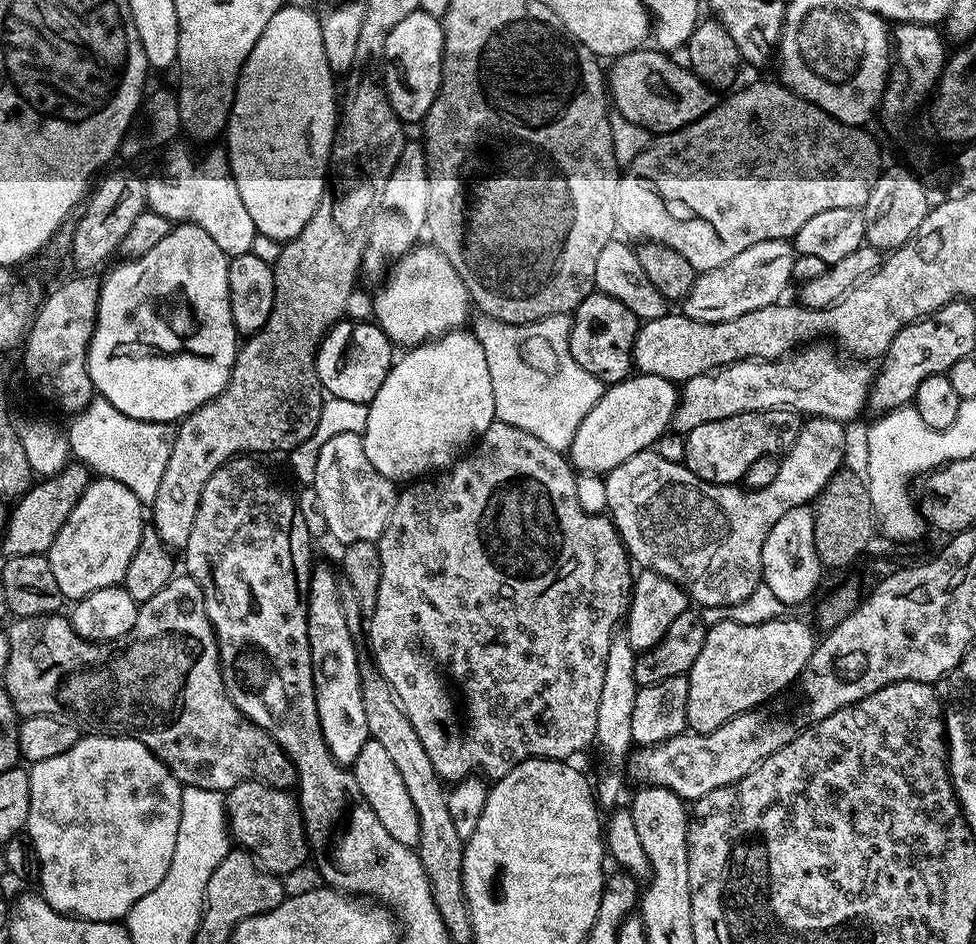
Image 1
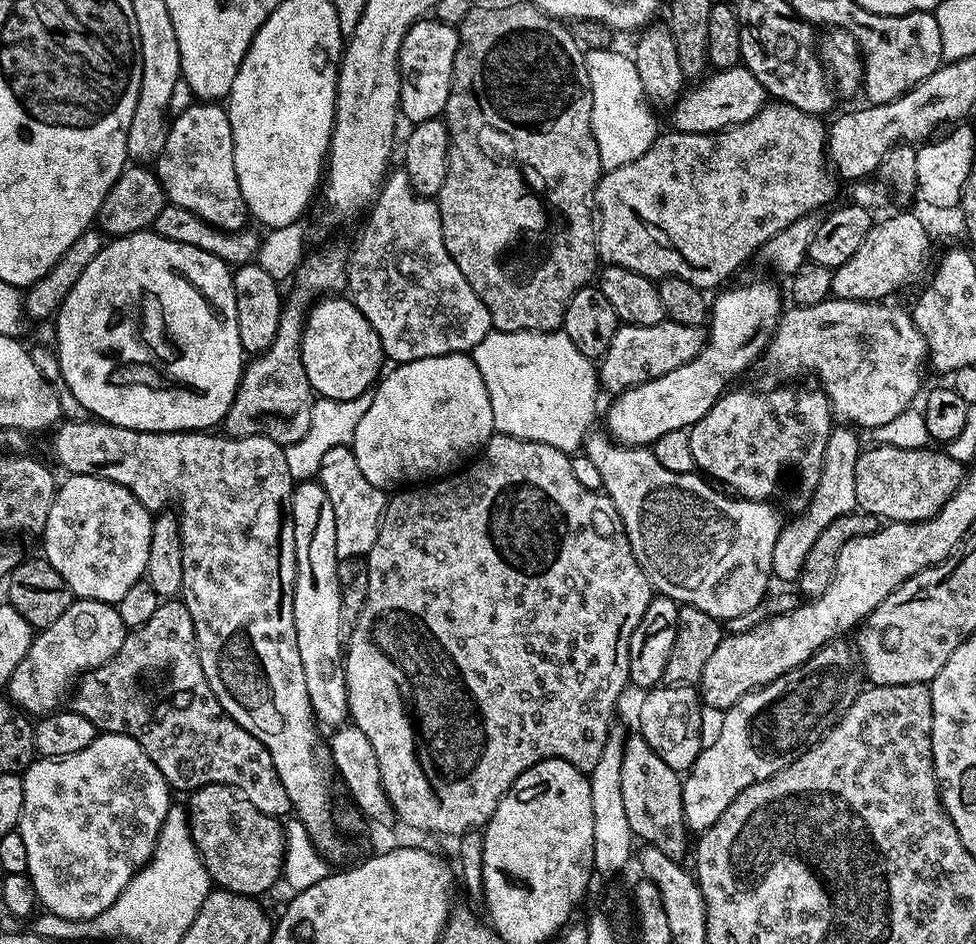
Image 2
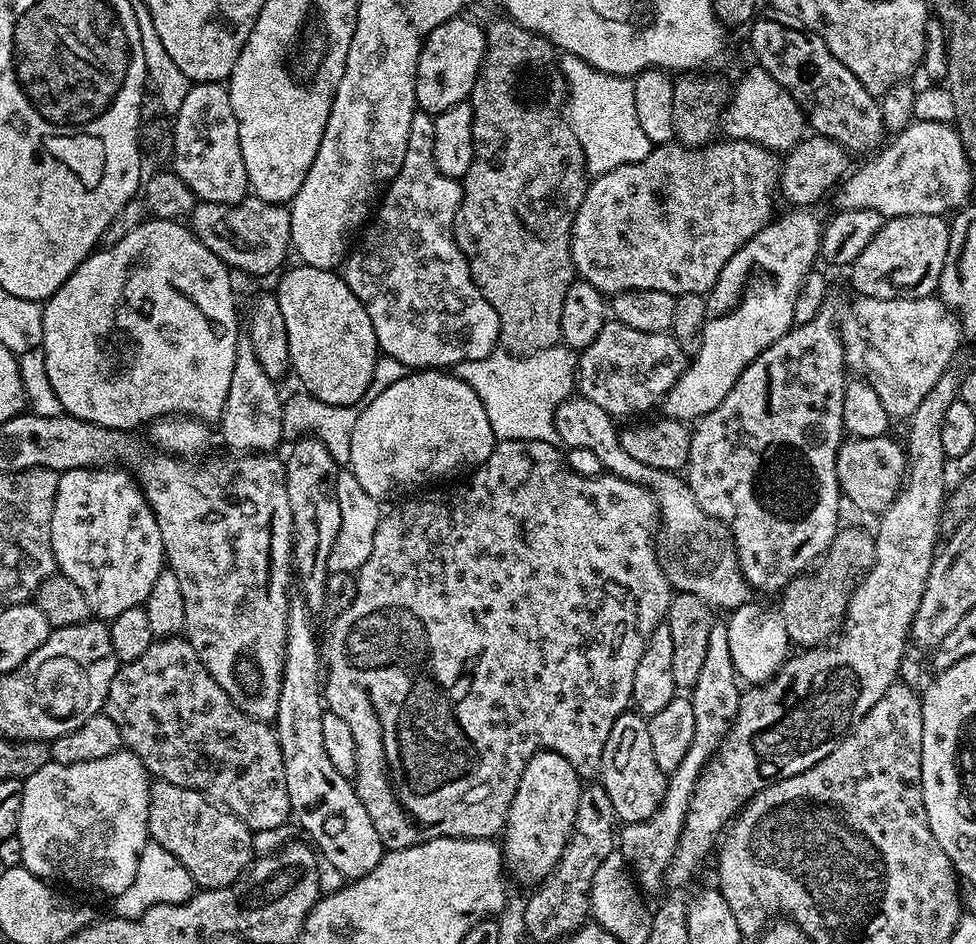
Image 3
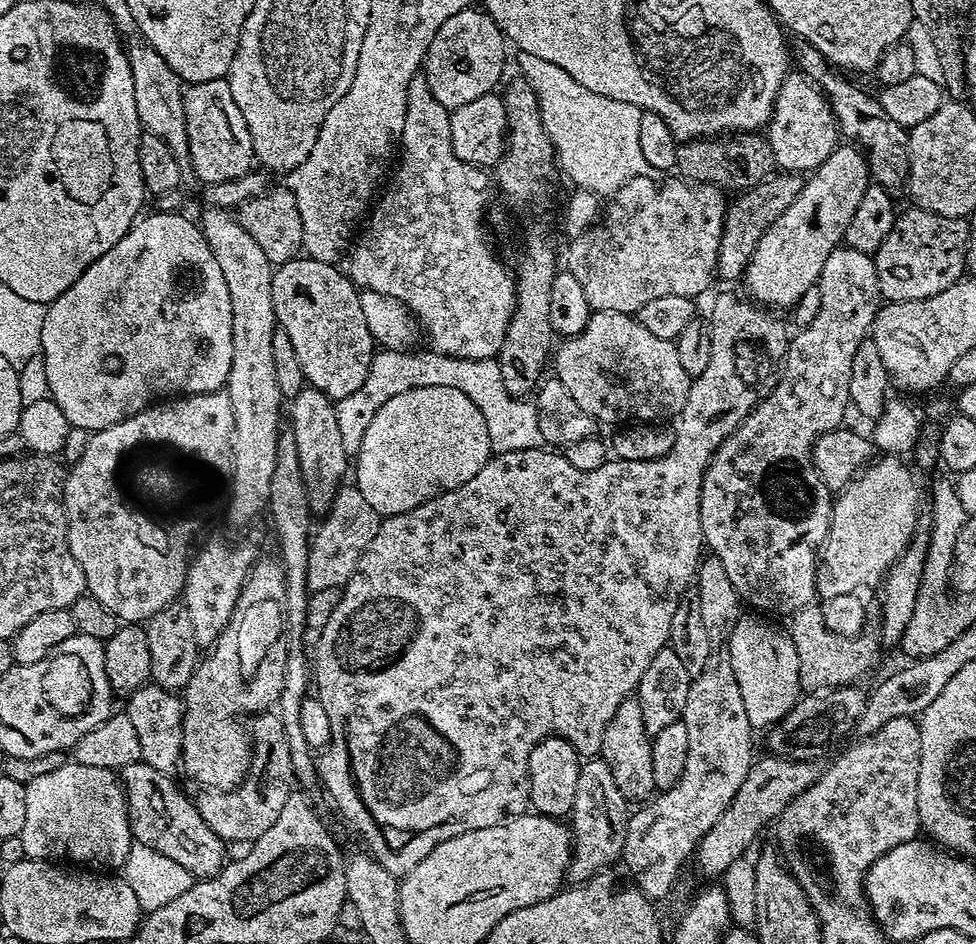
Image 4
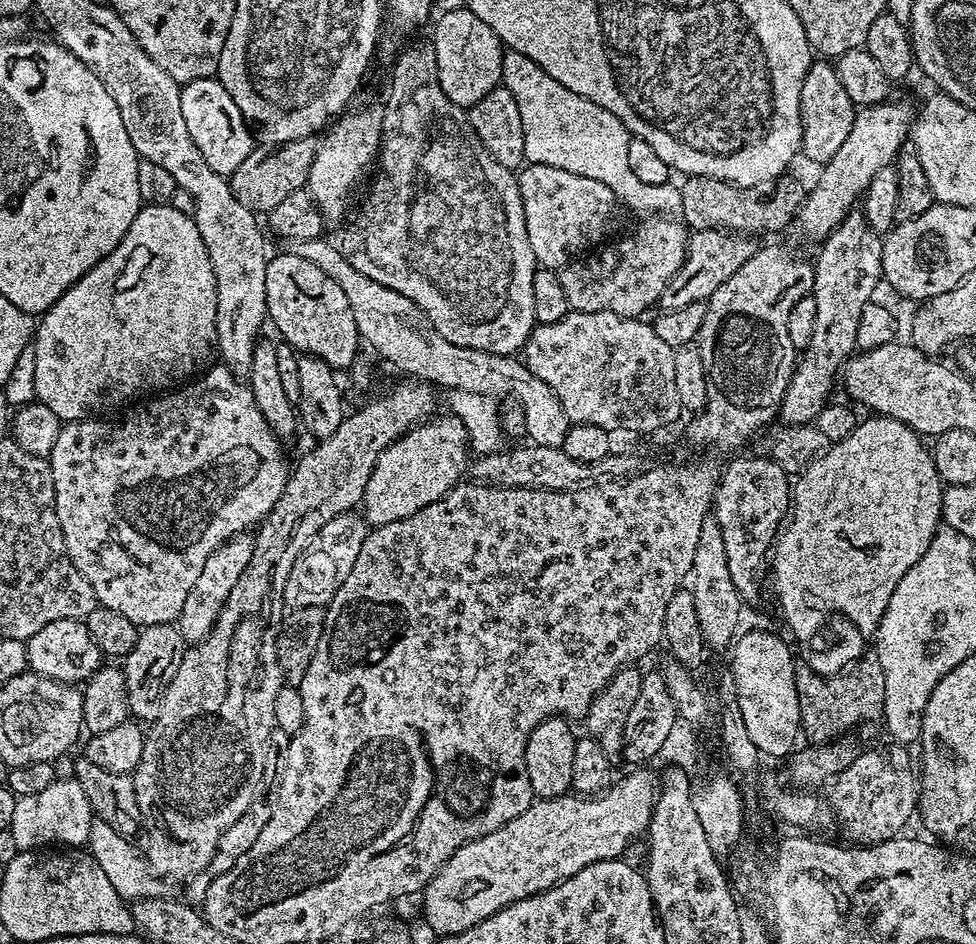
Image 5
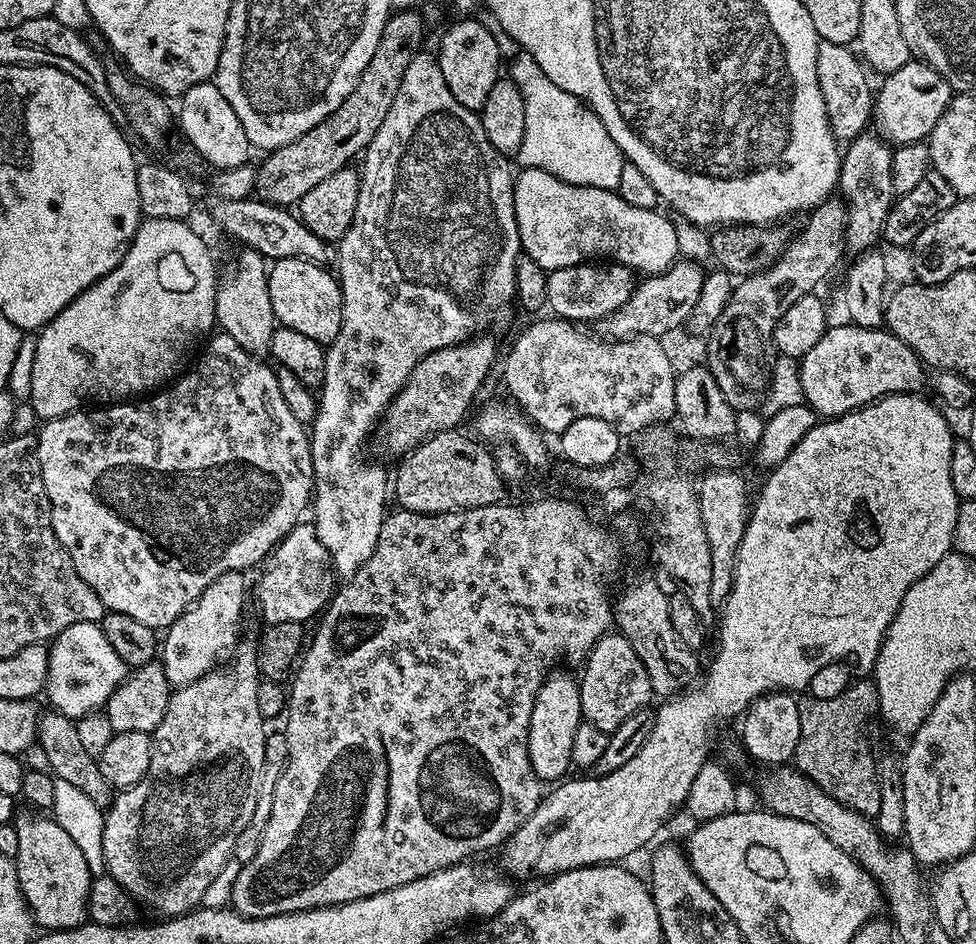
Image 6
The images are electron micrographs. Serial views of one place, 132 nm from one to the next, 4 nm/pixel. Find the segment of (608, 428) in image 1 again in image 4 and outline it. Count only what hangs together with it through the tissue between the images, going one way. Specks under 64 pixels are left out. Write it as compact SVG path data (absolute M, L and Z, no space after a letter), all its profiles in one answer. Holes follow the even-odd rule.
M841 143L805 179L798 198L786 206L786 214L762 234L742 275L742 284L748 287L747 295L761 306L788 310L806 290L817 287L826 258L841 247L846 226L869 183L865 153L851 143Z

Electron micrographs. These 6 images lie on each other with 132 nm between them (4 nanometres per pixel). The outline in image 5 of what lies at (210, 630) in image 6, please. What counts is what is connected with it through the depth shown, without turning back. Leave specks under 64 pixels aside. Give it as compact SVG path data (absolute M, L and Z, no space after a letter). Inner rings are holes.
M251 531L240 532L226 540L210 558L206 558L206 566L202 566L202 574L198 582L194 582L194 590L186 594L186 602L182 602L182 610L178 617L178 627L189 645L199 644L210 634L218 614L222 614L222 606L226 606L226 598L230 598L230 590L242 578L242 570L250 566L250 554L254 554L255 535Z

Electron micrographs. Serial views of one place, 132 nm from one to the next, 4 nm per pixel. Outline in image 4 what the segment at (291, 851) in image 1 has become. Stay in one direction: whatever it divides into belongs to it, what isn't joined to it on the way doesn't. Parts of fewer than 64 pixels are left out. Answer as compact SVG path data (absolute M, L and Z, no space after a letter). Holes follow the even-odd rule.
M137 762L119 769L118 776L122 781L122 791L128 809L128 825L135 843L150 846L154 850L158 850L158 854L166 854L166 858L174 858L174 862L178 862L178 866L182 866L182 870L186 870L194 878L215 876L224 867L226 863L226 857L224 857L225 841L220 840L218 834L214 834L214 830L210 830L210 826L206 826L206 822L200 817L195 803L191 799L187 800L172 785L171 779L173 777L171 775L160 772L149 764Z

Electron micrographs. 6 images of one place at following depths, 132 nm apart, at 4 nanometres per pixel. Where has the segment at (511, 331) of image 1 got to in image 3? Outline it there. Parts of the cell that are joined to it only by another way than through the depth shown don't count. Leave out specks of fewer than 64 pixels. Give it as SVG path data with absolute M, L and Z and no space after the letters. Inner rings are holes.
M557 346L527 354L513 354L507 350L494 350L486 358L467 360L455 365L454 375L466 382L482 398L486 406L486 418L490 418L490 430L494 430L497 441L502 440L541 440L556 444L554 414L560 403L573 395L578 384L578 356L567 346Z

